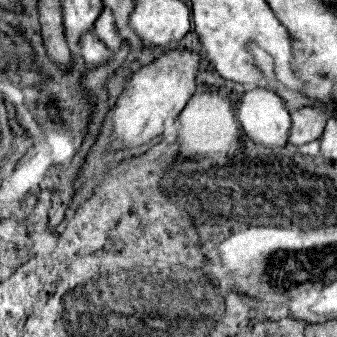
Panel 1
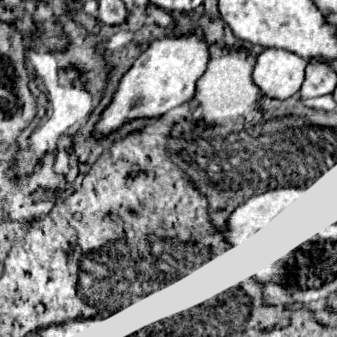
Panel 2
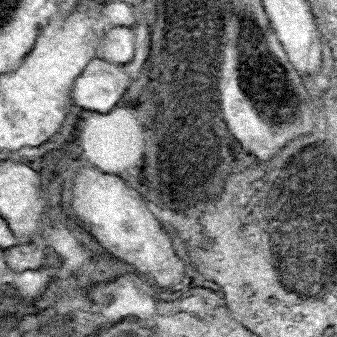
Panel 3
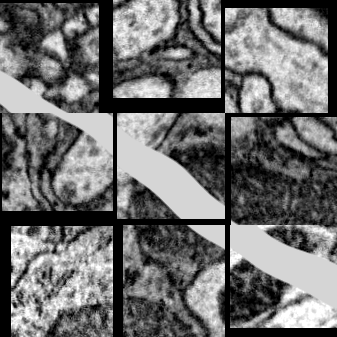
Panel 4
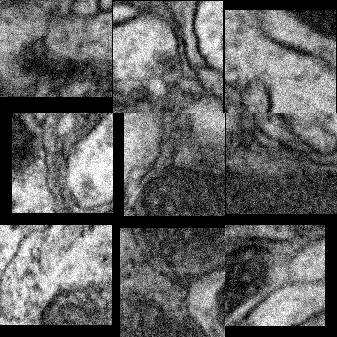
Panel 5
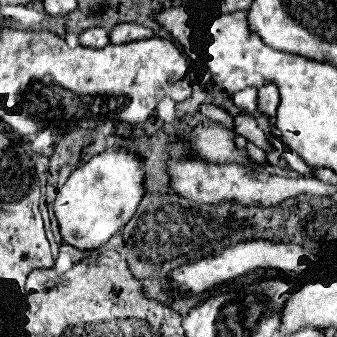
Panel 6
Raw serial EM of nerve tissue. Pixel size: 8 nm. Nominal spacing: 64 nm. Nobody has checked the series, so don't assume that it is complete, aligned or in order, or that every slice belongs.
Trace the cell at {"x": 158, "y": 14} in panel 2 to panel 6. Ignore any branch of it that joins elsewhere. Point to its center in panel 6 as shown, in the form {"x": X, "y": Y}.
{"x": 215, "y": 114}

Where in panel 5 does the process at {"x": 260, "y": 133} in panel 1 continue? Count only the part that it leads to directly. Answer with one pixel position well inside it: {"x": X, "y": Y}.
{"x": 256, "y": 96}

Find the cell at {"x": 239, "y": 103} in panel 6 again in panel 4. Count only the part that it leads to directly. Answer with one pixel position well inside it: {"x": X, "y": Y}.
{"x": 285, "y": 133}

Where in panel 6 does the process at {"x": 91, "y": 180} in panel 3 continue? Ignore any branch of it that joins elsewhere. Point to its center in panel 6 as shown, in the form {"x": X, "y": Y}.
{"x": 102, "y": 196}

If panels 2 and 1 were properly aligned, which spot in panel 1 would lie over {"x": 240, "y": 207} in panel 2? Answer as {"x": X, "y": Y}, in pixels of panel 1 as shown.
{"x": 220, "y": 243}

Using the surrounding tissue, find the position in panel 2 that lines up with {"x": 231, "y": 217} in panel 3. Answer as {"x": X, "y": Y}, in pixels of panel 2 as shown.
{"x": 150, "y": 206}

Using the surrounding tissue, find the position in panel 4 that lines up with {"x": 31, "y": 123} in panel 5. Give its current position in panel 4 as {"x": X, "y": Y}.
{"x": 12, "y": 134}

